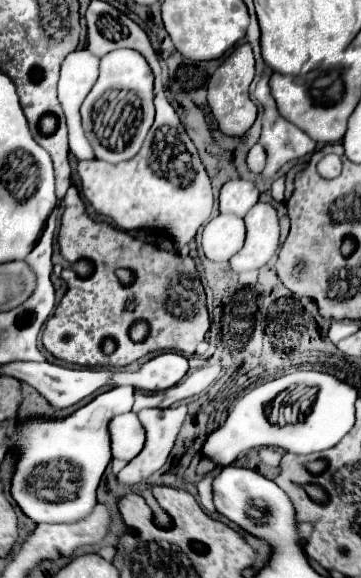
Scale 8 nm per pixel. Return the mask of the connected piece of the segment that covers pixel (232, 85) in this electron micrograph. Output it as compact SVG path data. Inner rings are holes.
M239 44L233 48L233 52L223 60L223 64L215 70L215 74L209 80L209 108L219 124L219 130L227 136L243 136L257 118L257 106L249 98L249 84L255 76L255 62L251 44Z

